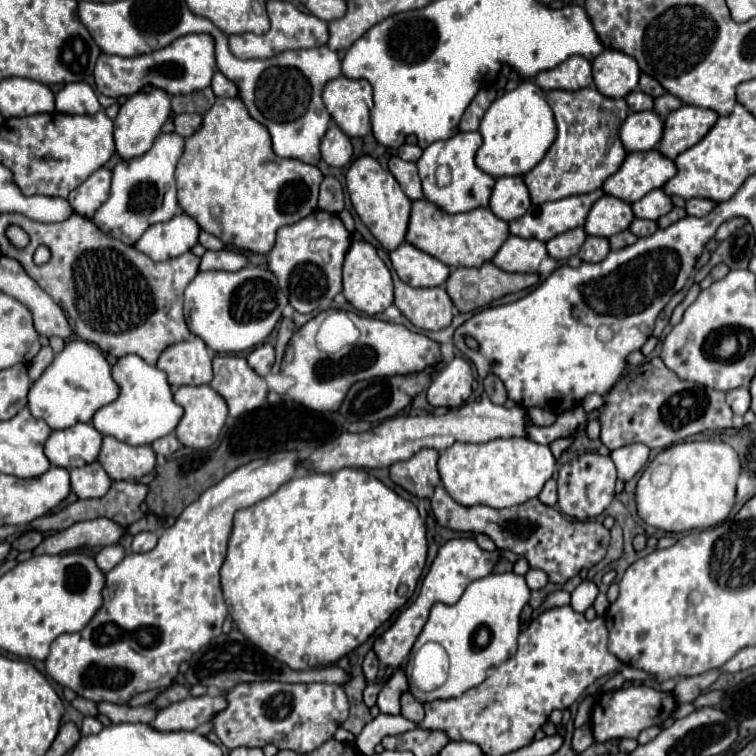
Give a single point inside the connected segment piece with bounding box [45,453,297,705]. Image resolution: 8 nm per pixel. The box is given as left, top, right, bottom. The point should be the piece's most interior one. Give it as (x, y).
(158, 608)

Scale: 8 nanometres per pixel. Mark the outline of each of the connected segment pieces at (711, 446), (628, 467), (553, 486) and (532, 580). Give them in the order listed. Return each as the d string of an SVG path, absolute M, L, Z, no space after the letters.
M715 437L671 445L643 471L635 489L637 513L647 525L671 533L715 527L731 513L739 473L741 463L735 449Z
M643 443L625 445L625 447L615 449L611 453L611 459L613 459L615 467L617 467L617 477L621 481L629 481L647 463L647 459L649 459L649 447L643 445Z
M549 479L545 483L543 491L539 493L539 501L545 505L551 505L551 507L557 505L557 483L555 483L555 479Z
M529 569L525 579L527 579L529 589L543 589L547 585L547 575L543 571L539 571L539 569Z

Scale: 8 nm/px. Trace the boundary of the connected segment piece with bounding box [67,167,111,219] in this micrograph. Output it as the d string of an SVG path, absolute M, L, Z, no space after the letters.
M107 167L97 169L93 175L89 175L87 181L83 181L77 189L69 193L69 203L75 209L75 213L81 213L83 217L93 217L93 213L105 203L109 195L111 185L111 171Z

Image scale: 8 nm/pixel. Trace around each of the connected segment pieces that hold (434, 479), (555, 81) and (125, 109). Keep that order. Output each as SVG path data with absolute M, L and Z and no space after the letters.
M421 449L407 461L391 465L391 481L415 497L431 497L435 485L441 481L437 471L439 453L435 449Z
M573 55L561 65L557 65L555 69L541 71L535 77L535 83L545 91L551 91L551 89L577 91L577 89L589 87L593 83L591 63L581 55Z
M145 85L137 93L127 97L127 101L121 105L119 115L115 119L115 149L117 149L119 157L133 159L133 157L149 151L149 147L153 145L155 137L161 131L161 125L169 119L169 115L171 115L171 97L163 89Z

